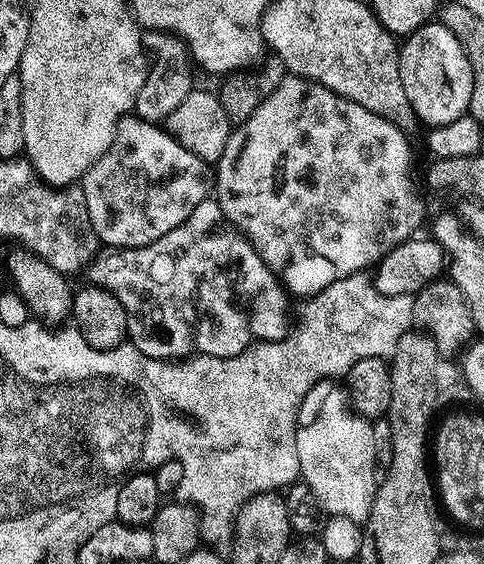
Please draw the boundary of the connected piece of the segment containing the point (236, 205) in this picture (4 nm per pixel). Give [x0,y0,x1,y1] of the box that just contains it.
[214,75,424,299]

